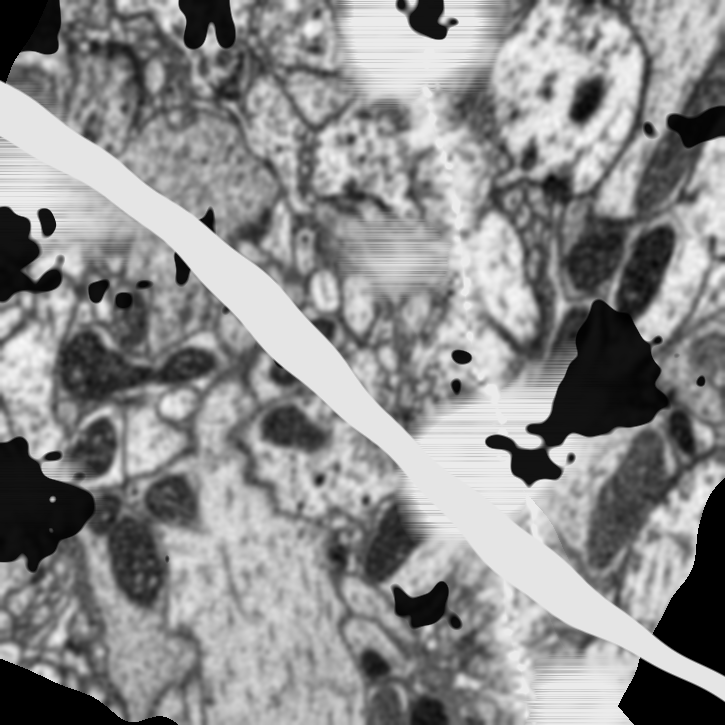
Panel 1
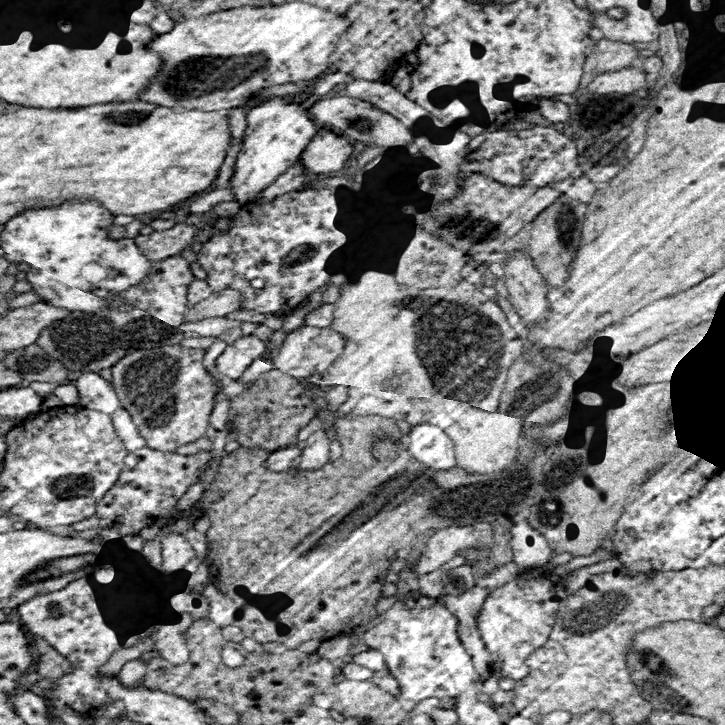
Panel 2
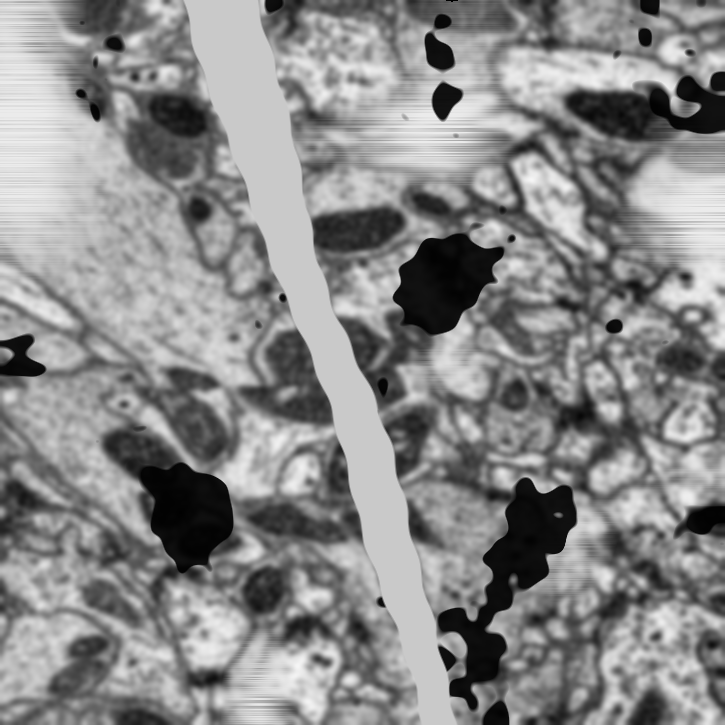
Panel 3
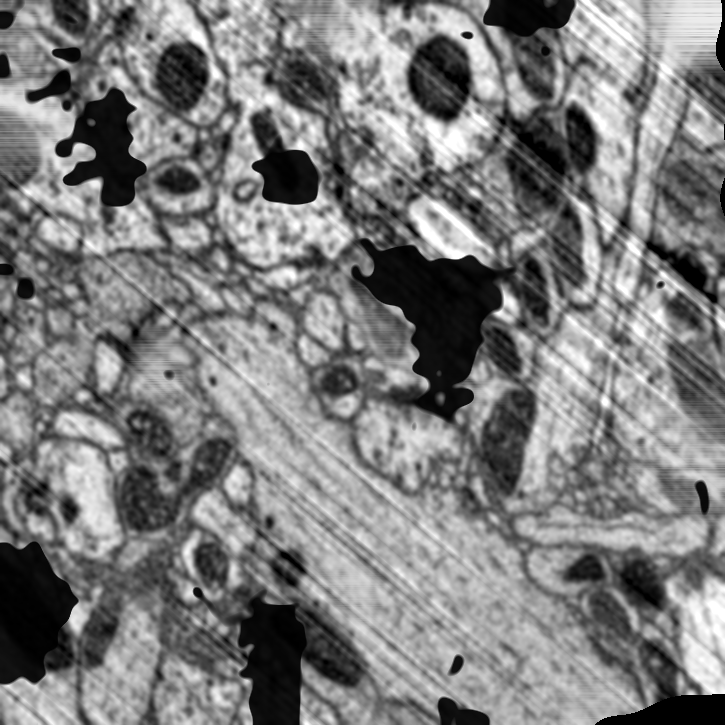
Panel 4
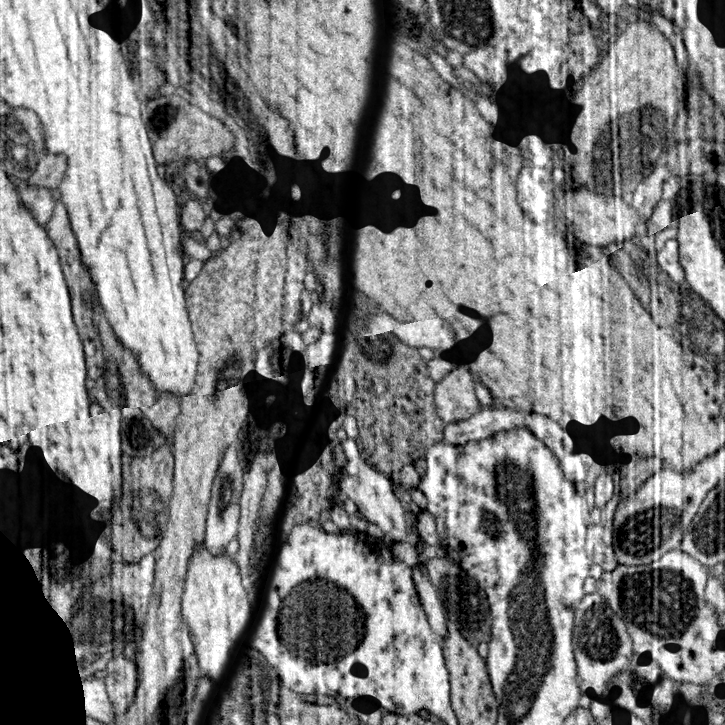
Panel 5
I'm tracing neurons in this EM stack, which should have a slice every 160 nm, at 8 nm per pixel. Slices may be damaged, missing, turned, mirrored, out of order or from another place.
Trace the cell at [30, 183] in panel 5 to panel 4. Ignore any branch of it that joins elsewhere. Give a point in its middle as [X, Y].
[678, 536]

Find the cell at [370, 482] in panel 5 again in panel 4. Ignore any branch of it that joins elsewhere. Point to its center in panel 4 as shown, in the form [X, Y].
[446, 236]

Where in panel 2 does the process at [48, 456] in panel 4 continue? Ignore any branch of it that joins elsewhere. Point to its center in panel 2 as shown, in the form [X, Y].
[516, 620]

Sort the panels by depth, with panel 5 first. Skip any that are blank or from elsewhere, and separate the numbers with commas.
5, 4, 1, 3, 2

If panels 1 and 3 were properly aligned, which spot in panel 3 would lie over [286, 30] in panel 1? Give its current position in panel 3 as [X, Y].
[664, 563]

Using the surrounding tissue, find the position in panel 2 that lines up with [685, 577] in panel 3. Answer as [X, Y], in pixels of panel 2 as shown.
[84, 547]

